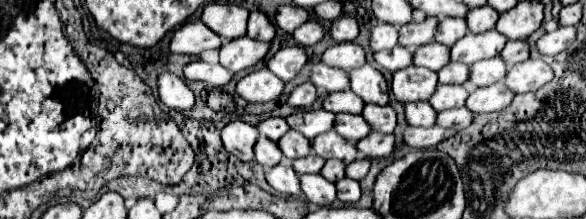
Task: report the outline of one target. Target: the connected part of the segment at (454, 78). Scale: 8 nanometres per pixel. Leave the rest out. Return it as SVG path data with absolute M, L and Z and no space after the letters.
M446 64L438 70L438 84L464 84L468 80L468 66L466 64Z

